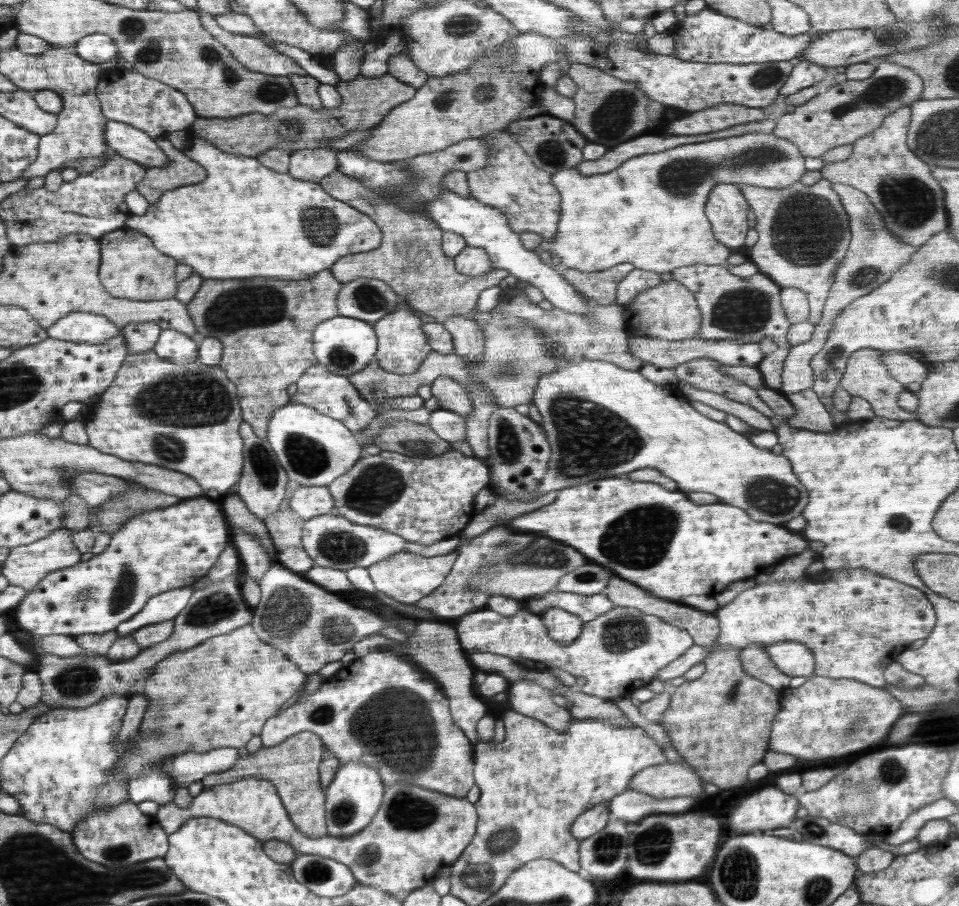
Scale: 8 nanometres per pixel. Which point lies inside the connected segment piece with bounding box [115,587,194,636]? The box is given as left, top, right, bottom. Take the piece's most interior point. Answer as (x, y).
(164, 606)

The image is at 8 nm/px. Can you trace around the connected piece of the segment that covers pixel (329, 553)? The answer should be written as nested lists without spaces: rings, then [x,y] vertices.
[[[330,512],[320,515],[303,524],[302,548],[310,555],[314,564],[321,567],[330,567],[334,570],[347,571],[354,566],[368,568],[373,564],[378,564],[398,552],[412,552],[418,556],[440,556],[454,551],[458,546],[458,540],[455,537],[439,540],[436,544],[422,546],[422,544],[405,541],[401,536],[374,528],[374,526],[364,526],[356,522],[350,522],[337,514]]]

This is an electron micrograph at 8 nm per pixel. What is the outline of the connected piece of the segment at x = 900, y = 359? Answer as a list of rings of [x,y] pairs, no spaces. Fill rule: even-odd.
[[[882,351],[882,364],[894,380],[906,386],[912,382],[921,384],[929,374],[929,367],[925,363],[902,351]]]

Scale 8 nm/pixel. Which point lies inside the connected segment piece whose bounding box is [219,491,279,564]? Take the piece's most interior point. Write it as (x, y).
(236, 512)

